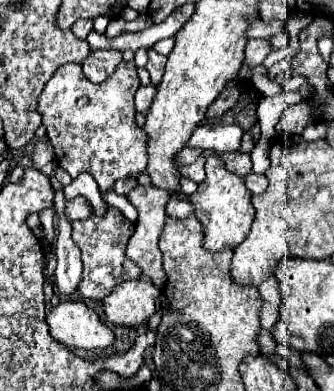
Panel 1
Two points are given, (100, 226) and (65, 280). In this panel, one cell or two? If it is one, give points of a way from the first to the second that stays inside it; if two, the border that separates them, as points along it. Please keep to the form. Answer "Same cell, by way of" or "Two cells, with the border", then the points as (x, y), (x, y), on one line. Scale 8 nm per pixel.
Two cells, with the border (71, 224), (71, 238), (72, 241), (77, 245), (77, 248), (80, 248), (83, 263), (83, 277), (81, 278), (81, 283), (78, 287), (78, 297)

